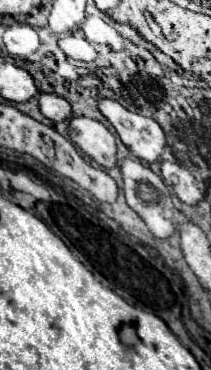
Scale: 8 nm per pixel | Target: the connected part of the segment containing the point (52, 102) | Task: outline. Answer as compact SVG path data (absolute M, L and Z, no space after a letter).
M41 93L41 97L39 97L39 111L47 119L57 123L57 121L65 121L71 115L71 105L63 97L59 97L59 95Z

